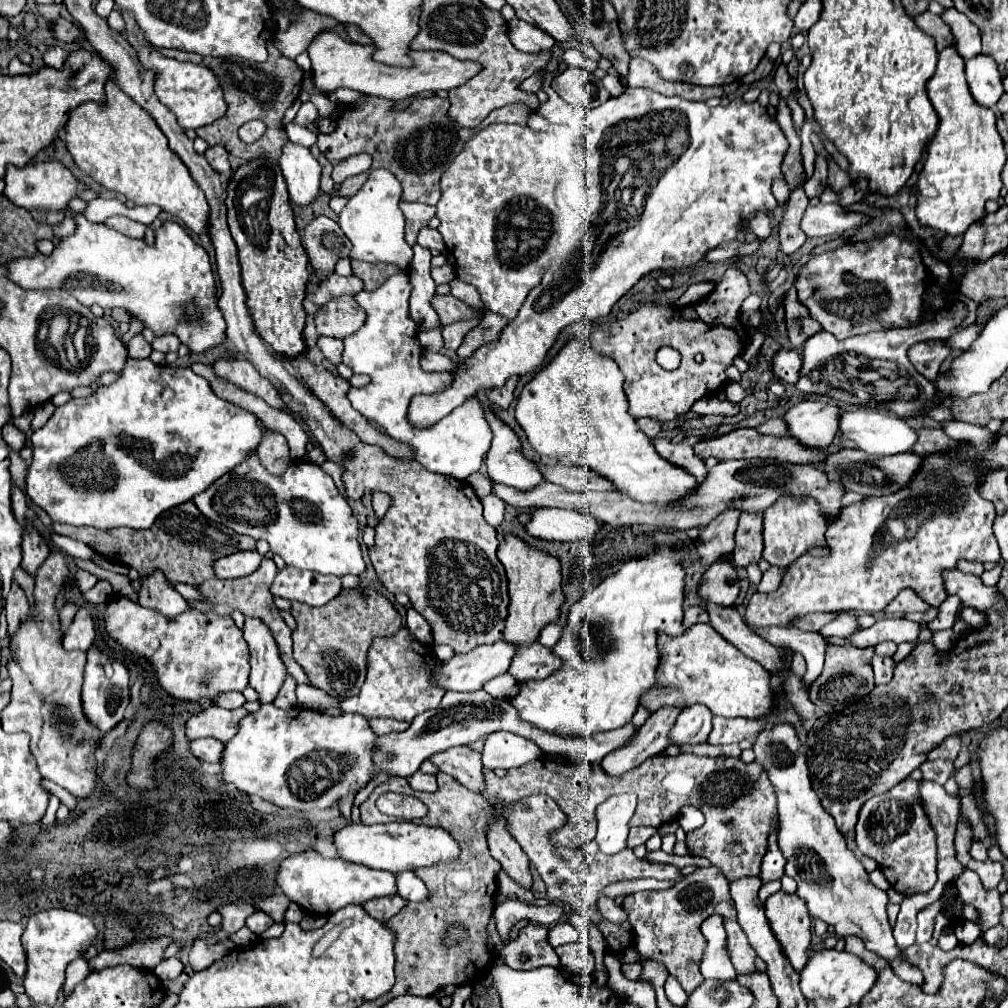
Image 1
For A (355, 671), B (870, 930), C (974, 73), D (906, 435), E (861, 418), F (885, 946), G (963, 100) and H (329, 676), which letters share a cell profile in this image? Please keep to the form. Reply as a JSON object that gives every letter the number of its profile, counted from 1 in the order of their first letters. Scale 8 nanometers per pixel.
{"A":1,"B":2,"C":3,"D":4,"E":4,"F":2,"G":5,"H":1}

